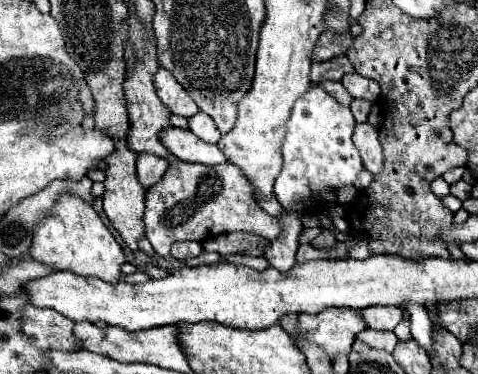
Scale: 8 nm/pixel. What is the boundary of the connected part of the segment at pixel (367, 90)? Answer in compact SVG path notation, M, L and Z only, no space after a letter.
M359 73L343 75L341 83L343 83L345 89L351 93L351 97L363 97L363 99L371 99L371 101L375 101L375 99L379 97L379 93L381 93L379 83L367 79L367 77L359 75Z

